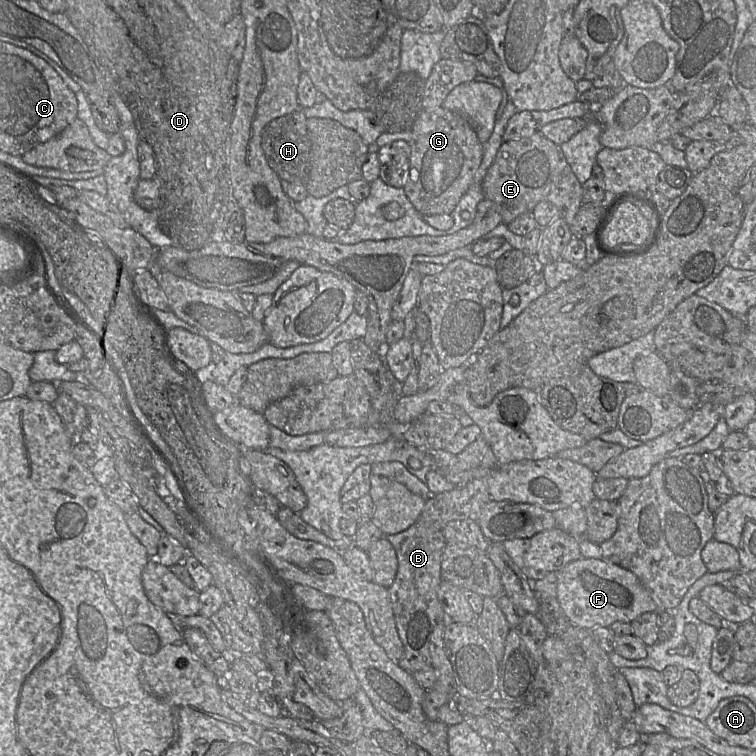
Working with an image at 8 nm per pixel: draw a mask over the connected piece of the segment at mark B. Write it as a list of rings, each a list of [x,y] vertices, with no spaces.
[[[477,477],[453,490],[431,494],[413,525],[397,534],[384,535],[393,545],[398,559],[394,583],[388,588],[396,628],[404,649],[397,663],[411,674],[432,666],[430,634],[439,622],[447,619],[438,599],[442,555],[446,546],[444,528],[453,520],[477,521],[482,508],[490,500],[485,478]]]

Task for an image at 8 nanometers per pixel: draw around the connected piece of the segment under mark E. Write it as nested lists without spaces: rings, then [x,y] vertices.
[[[539,131],[530,137],[502,142],[483,179],[482,190],[485,198],[495,204],[506,225],[523,213],[532,212],[537,203],[549,201],[570,226],[582,205],[582,184],[572,172],[560,146]]]

